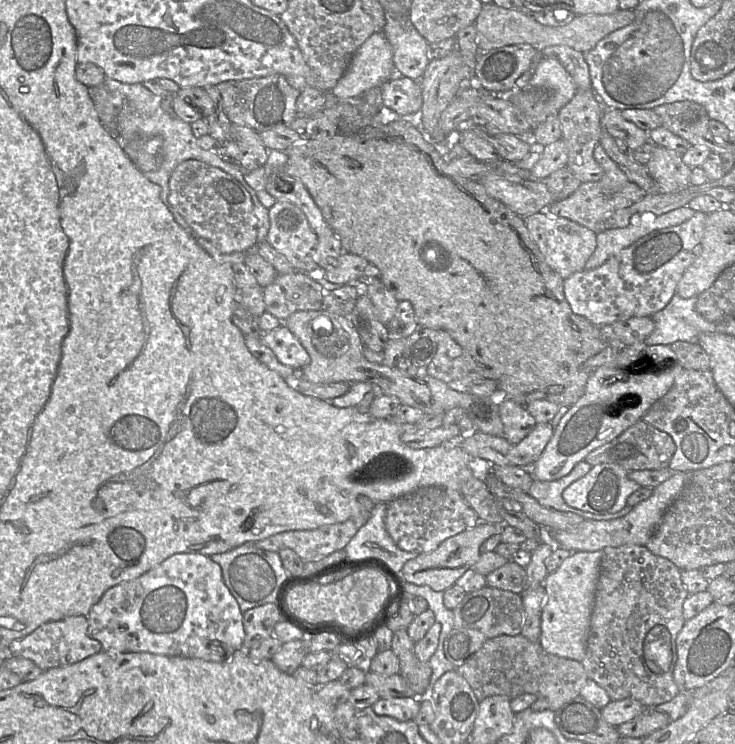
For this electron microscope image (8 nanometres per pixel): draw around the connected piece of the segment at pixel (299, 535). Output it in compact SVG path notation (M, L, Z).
M371 512L345 522L324 525L314 530L295 530L272 535L254 544L266 551L293 550L303 562L318 561L331 553L343 550L357 531L368 521Z

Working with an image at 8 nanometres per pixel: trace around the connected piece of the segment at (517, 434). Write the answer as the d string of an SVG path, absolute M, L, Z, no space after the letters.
M508 398L499 399L499 413L503 436L512 444L523 440L537 424L526 407Z

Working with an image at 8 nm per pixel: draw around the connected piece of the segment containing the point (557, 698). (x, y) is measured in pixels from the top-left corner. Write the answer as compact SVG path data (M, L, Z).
M522 634L500 635L487 639L482 647L470 655L456 670L469 683L479 701L495 695L506 696L512 700L522 694L534 694L537 698L545 699L548 709L554 712L566 702L579 696L580 690L589 678L581 662L550 654L539 642L531 642Z

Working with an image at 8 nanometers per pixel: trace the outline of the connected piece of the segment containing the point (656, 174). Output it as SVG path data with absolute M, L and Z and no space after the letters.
M656 145L646 168L657 192L674 193L691 185L691 168L674 150Z

